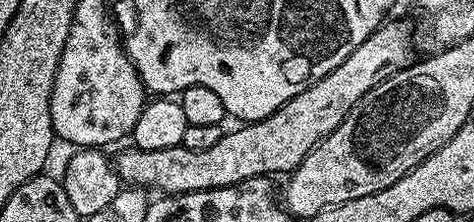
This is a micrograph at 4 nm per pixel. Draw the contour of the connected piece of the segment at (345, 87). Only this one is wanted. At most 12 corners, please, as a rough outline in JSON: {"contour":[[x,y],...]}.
{"contour":[[385,20],[334,72],[257,122],[115,155],[161,195],[287,176],[382,80],[412,65]]}

